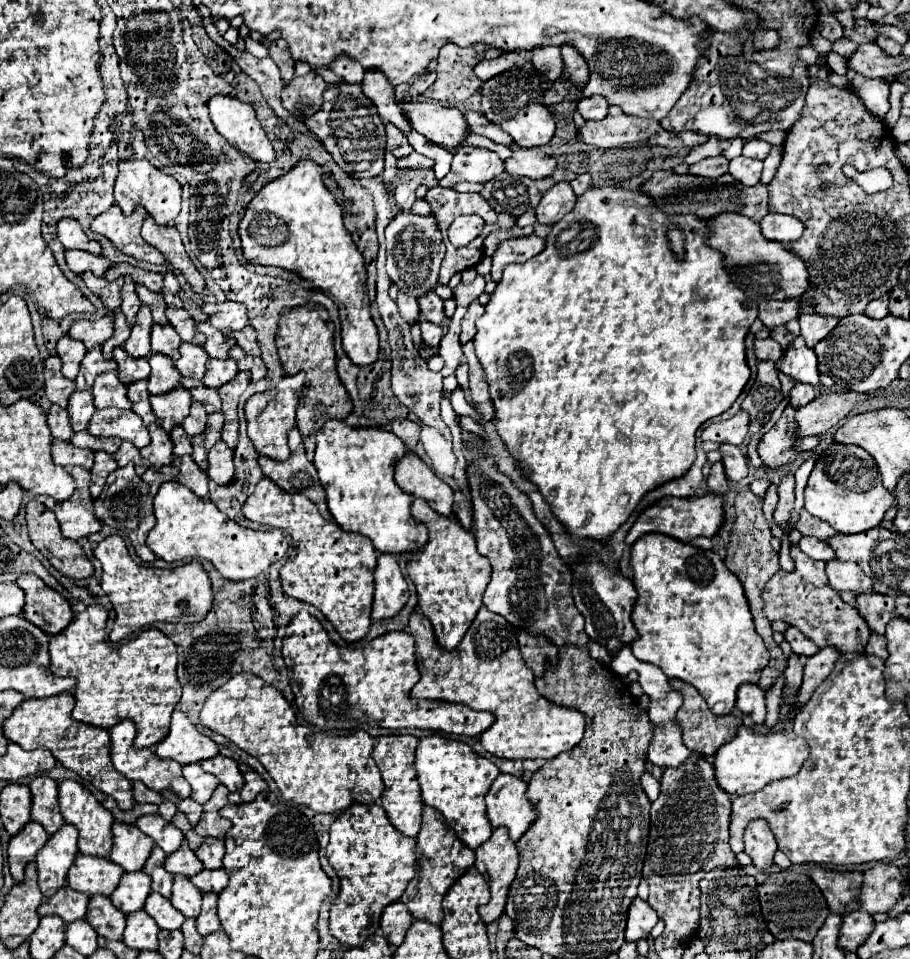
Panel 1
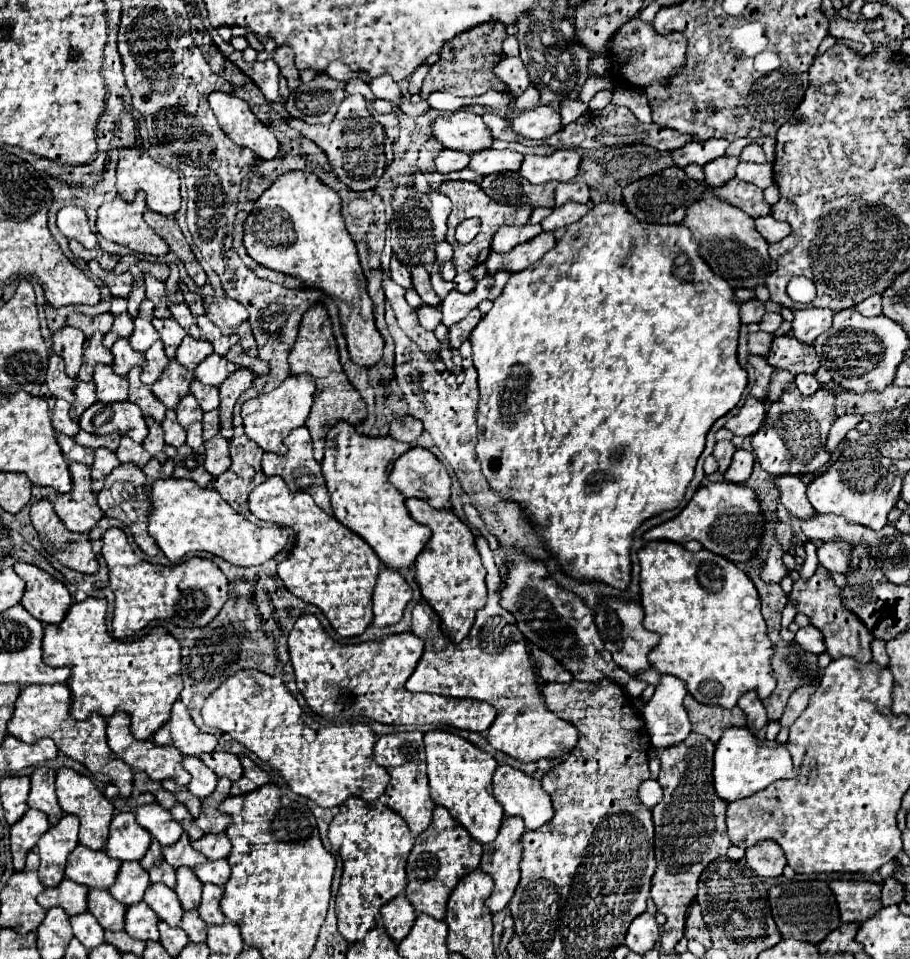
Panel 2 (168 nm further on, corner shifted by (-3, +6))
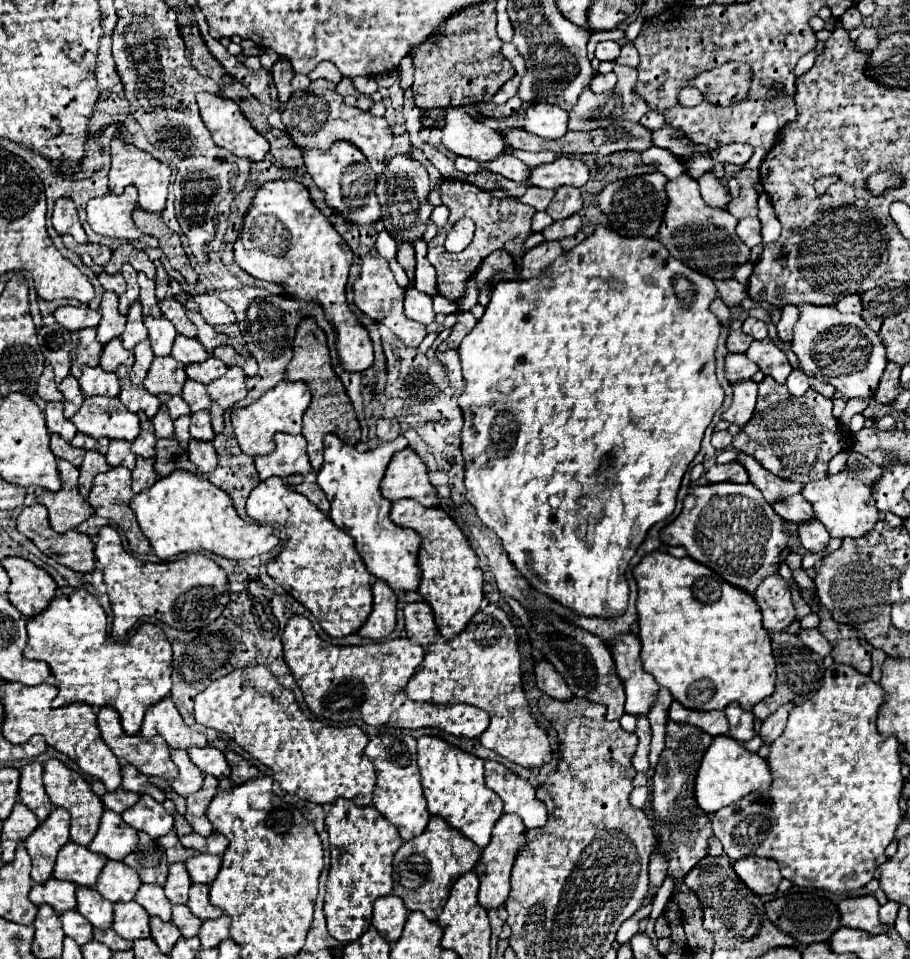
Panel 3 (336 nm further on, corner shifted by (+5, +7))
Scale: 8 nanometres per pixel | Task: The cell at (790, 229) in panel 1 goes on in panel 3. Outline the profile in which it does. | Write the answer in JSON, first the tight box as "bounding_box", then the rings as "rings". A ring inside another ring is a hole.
{"bounding_box":[736,217,762,249],"rings":[[[746,217],[746,219],[742,219],[742,221],[738,223],[738,227],[736,227],[736,233],[738,233],[738,237],[740,237],[750,249],[762,243],[758,217]]]}

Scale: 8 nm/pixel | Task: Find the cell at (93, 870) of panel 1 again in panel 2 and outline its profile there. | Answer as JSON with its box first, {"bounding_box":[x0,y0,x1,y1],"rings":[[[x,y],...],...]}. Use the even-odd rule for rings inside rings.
{"bounding_box":[66,846,120,888],"rings":[[[76,846],[68,856],[66,878],[88,888],[110,888],[116,880],[120,864],[120,860],[110,858],[104,850]]]}

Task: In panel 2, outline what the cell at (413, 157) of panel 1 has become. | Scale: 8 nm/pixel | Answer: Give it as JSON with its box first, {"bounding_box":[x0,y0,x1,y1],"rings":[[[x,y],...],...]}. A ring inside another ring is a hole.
{"bounding_box":[436,150,470,174],"rings":[[[442,150],[436,156],[436,166],[438,166],[438,172],[442,172],[442,174],[464,170],[464,168],[468,168],[468,162],[470,162],[470,156],[464,152],[456,152],[456,150],[454,152]]]}

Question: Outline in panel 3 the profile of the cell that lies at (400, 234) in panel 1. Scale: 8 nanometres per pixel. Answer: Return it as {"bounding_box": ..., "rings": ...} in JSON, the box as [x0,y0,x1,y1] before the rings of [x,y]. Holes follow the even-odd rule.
{"bounding_box":[376,155,432,241],"rings":[[[396,155],[384,169],[384,173],[380,175],[378,179],[378,185],[376,185],[376,197],[382,205],[382,217],[380,221],[384,223],[384,229],[392,235],[392,237],[412,237],[410,241],[414,239],[420,239],[426,231],[426,225],[428,225],[428,219],[430,219],[430,213],[432,213],[432,205],[428,201],[428,193],[430,193],[430,183],[428,183],[428,173],[426,169],[412,157],[406,157],[406,155]]]}

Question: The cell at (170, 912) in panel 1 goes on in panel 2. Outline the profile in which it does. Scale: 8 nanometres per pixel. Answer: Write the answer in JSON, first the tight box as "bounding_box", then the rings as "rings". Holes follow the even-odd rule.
{"bounding_box":[144,884,184,926],"rings":[[[150,884],[146,894],[144,894],[144,902],[158,914],[160,920],[164,920],[168,926],[178,926],[180,918],[184,914],[176,892],[164,884]]]}

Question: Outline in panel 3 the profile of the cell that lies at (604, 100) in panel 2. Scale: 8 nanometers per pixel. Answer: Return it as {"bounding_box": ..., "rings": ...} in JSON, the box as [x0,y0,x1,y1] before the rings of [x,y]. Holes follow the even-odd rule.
{"bounding_box":[590,73,616,93],"rings":[[[606,73],[606,75],[598,75],[598,77],[592,81],[590,89],[592,89],[594,93],[606,93],[606,91],[610,91],[614,85],[616,85],[616,75],[614,75],[614,73]]]}

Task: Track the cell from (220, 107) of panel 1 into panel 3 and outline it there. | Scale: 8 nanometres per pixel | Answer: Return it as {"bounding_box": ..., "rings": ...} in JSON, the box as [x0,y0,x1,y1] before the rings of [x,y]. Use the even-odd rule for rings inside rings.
{"bounding_box":[196,93,270,161],"rings":[[[198,93],[196,101],[198,101],[198,107],[200,107],[202,121],[208,127],[208,131],[212,133],[216,145],[232,151],[238,157],[246,157],[250,161],[262,161],[266,157],[266,153],[270,149],[270,143],[250,125],[250,121],[242,115],[236,101],[224,99],[224,97],[212,95],[212,93]]]}

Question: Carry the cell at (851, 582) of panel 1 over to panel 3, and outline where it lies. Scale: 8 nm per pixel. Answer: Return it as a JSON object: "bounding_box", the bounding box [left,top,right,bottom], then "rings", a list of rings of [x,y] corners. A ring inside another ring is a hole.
{"bounding_box":[798,521,830,555],"rings":[[[814,521],[812,525],[800,525],[798,537],[806,551],[826,555],[826,545],[830,541],[830,533],[824,529],[824,525],[820,521]]]}

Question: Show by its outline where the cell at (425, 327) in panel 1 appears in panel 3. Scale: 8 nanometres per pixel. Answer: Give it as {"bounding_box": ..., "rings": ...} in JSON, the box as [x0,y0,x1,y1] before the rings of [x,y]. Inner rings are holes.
{"bounding_box":[404,287,436,325],"rings":[[[408,287],[406,289],[406,301],[404,301],[404,313],[406,317],[410,317],[412,321],[418,321],[422,325],[430,325],[436,317],[434,309],[432,309],[432,299],[430,295]]]}

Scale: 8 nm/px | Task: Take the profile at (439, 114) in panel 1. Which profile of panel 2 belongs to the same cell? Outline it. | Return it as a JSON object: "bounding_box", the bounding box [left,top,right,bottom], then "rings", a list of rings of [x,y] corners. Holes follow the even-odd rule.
{"bounding_box":[434,110,494,152],"rings":[[[456,110],[448,116],[440,116],[434,122],[434,136],[442,142],[444,148],[462,150],[462,152],[476,152],[486,150],[492,146],[494,138],[484,126],[482,116],[466,110]]]}

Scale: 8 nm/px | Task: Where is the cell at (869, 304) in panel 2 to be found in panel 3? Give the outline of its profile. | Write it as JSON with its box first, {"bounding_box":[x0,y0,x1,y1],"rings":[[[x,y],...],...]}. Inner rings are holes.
{"bounding_box":[836,295,862,313],"rings":[[[848,295],[842,301],[836,303],[836,309],[840,309],[840,313],[862,313],[862,301],[860,295]]]}

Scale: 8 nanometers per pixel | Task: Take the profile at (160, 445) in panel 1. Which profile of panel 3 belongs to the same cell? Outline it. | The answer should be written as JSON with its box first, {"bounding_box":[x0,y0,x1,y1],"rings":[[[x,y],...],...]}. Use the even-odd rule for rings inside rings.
{"bounding_box":[132,413,156,457],"rings":[[[138,413],[140,417],[140,435],[136,437],[136,441],[132,443],[132,451],[138,455],[138,457],[154,457],[154,445],[156,445],[156,435],[154,435],[154,429],[152,429],[152,423],[148,417],[144,417],[144,413]]]}

